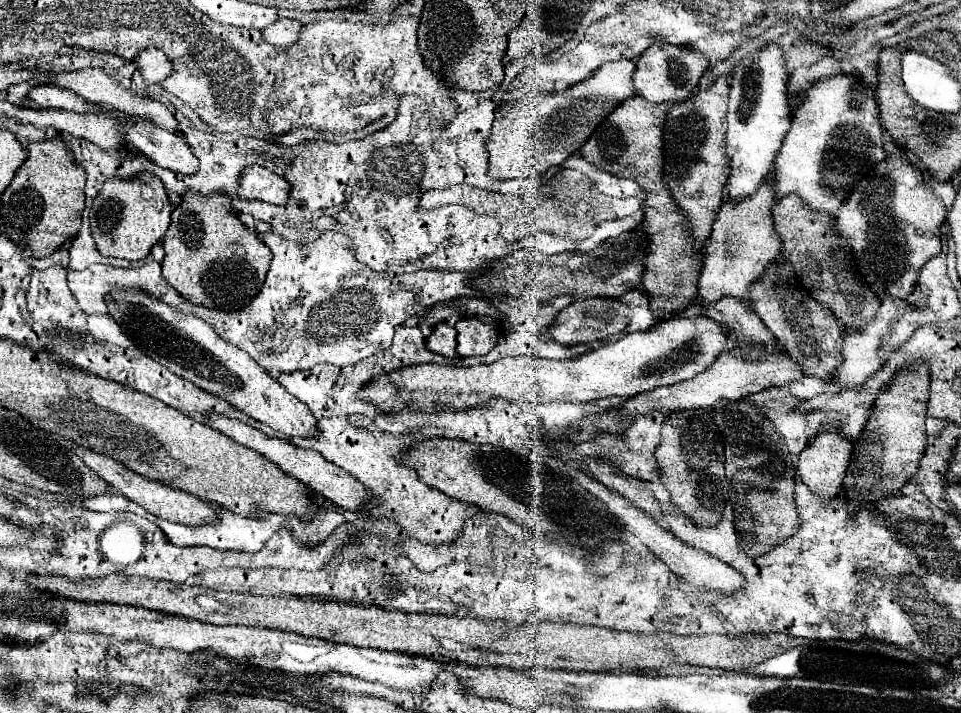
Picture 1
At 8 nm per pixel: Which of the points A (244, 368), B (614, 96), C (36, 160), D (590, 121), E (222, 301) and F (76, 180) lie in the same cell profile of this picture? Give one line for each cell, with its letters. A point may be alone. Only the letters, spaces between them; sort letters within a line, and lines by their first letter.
A
B D
C F
E

